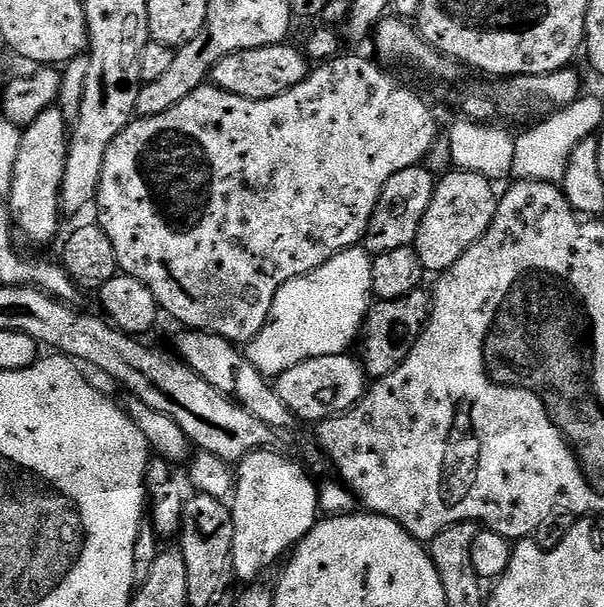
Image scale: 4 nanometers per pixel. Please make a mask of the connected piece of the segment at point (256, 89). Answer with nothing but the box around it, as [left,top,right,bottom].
[209,42,309,99]

